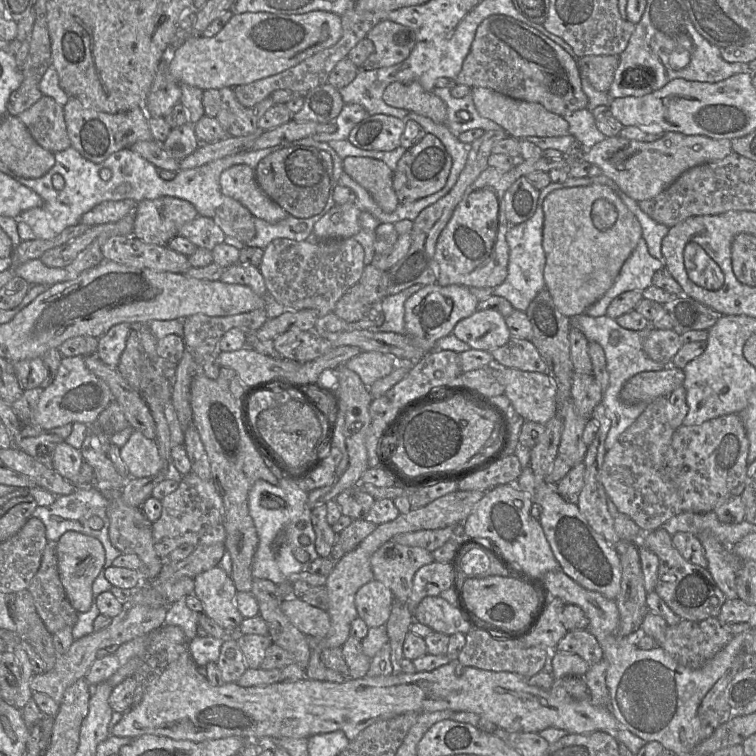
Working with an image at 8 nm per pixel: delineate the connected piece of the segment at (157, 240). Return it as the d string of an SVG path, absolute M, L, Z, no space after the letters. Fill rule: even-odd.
M145 199L136 206L133 235L148 244L167 245L184 224L198 215L195 206L184 199Z

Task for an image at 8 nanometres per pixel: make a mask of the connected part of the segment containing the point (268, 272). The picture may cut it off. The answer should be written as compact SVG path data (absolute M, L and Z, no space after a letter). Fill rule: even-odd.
M312 232L308 240L275 239L265 249L259 270L264 277L267 293L286 310L316 309L320 317L334 311L338 300L359 282L364 264L364 249L354 238L318 240Z

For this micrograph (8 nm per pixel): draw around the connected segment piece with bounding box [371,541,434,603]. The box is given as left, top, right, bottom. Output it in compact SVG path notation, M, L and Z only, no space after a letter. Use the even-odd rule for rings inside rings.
M387 541L372 555L371 568L374 579L389 588L394 599L406 603L416 571L433 561L432 553L424 548ZM389 549L395 551L393 558L386 556Z

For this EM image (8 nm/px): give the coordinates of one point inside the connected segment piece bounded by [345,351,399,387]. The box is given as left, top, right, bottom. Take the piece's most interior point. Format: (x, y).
(370, 366)

